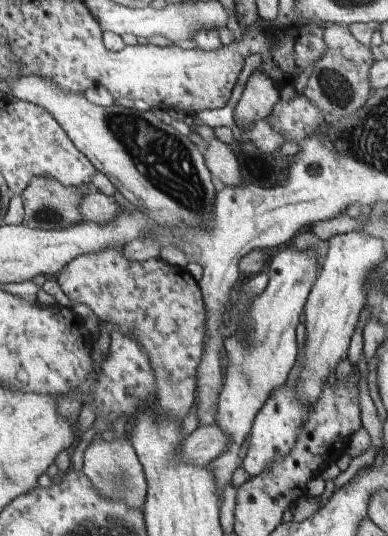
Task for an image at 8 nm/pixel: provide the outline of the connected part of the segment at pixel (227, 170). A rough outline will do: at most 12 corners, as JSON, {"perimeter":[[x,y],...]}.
{"perimeter":[[211,128],[193,129],[207,142],[201,152],[223,186],[244,184],[233,150]]}

